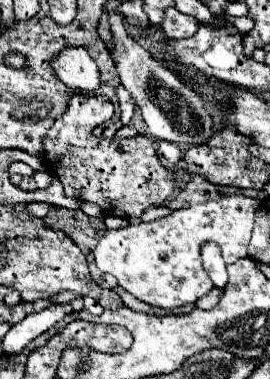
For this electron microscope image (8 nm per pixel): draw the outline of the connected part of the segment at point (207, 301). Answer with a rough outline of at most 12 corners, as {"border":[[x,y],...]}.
{"border":[[214,287],[196,301],[196,307],[209,310],[220,301],[222,289]]}

